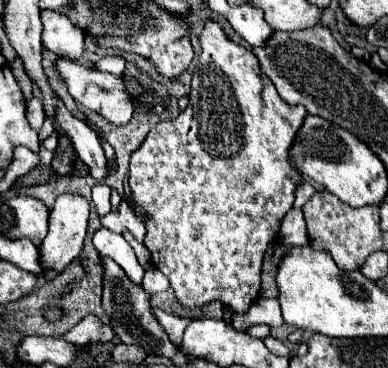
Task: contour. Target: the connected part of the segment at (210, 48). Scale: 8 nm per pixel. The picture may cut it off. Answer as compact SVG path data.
M206 22L204 32L200 36L200 44L202 44L202 56L200 56L198 68L192 74L192 90L190 90L190 102L188 102L186 112L178 118L178 122L158 122L148 132L148 136L144 138L140 148L134 150L130 156L130 180L128 180L128 184L132 190L134 214L148 228L144 244L152 254L154 266L170 280L170 286L176 294L176 300L188 308L202 308L204 304L218 300L234 312L246 312L252 306L252 302L258 298L258 292L260 292L260 268L262 268L264 252L276 240L278 230L280 230L280 222L288 214L288 210L292 208L294 190L302 184L302 174L298 170L294 170L294 166L290 164L288 158L290 158L290 148L294 144L294 136L296 136L298 128L304 124L304 118L308 112L306 112L306 108L302 108L302 104L296 104L296 106L286 104L278 96L278 90L270 82L270 78L260 70L258 58L252 52L248 52L246 48L228 40L220 24Z

